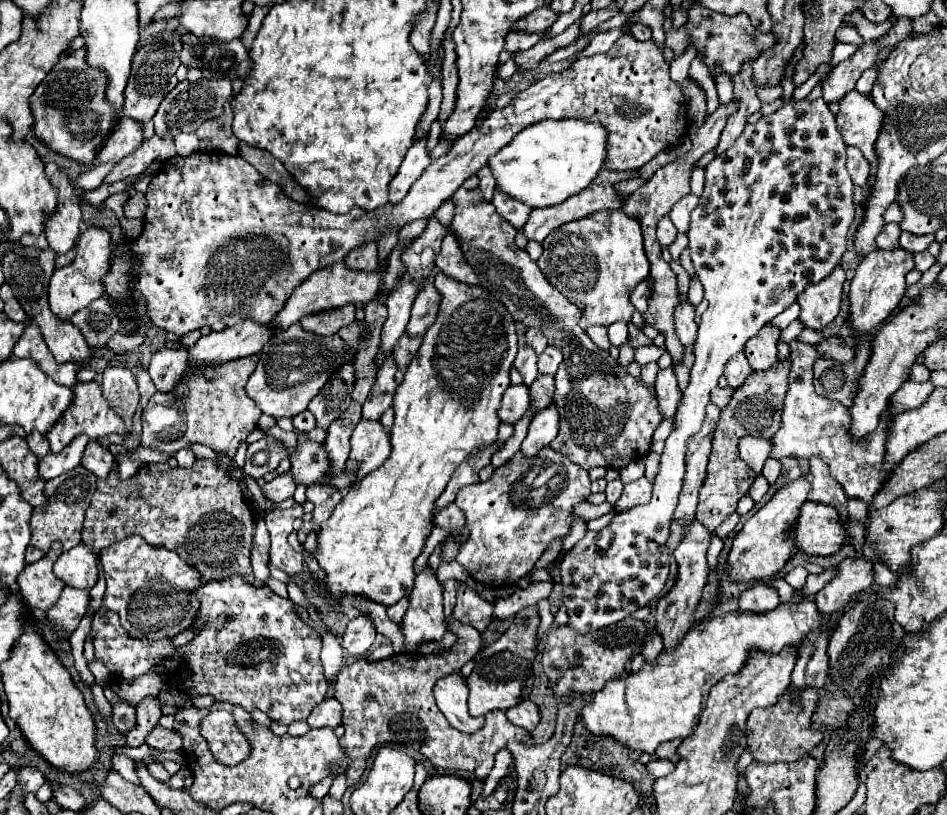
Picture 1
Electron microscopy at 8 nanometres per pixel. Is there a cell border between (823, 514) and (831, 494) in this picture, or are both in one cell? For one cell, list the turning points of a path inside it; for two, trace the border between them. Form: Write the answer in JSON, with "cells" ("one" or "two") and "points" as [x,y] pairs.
{"cells":"two","points":[[808,500],[816,501],[817,503],[824,503],[837,509],[840,518],[842,519],[842,522],[845,525]]}

